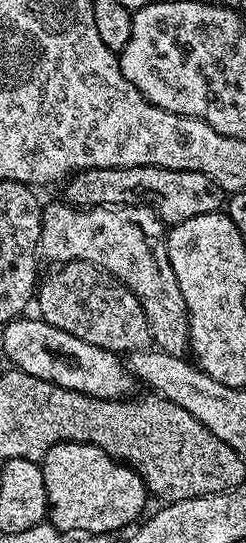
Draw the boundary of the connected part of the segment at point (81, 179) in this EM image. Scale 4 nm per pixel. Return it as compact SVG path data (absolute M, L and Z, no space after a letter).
M112 167L83 169L65 182L65 200L75 207L147 205L167 226L196 219L196 215L217 213L223 208L224 193L218 184L200 171L180 171L164 167Z

